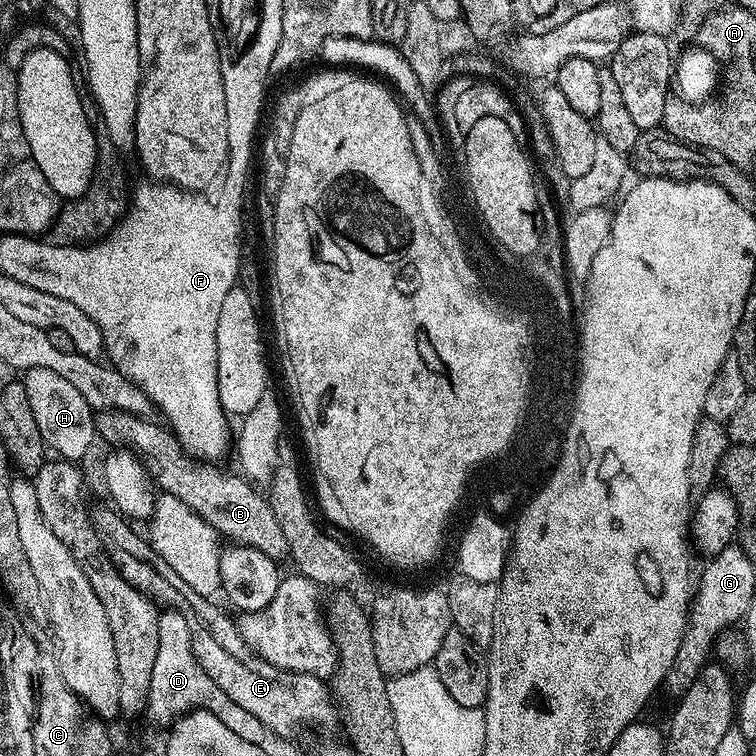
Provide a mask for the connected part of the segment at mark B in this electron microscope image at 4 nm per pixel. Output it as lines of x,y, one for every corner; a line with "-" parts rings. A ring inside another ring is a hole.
97,411
94,416
96,422
96,435
99,437
101,441
105,440
106,443
112,444
108,446
119,446
121,449
124,450
131,450
136,453
136,456
139,457
141,464
143,465
144,469
147,470
148,475
151,477
153,481
153,485
161,492
161,493
168,493
173,494
179,501
185,502
186,506
190,506
192,510
198,514
208,525
210,525
215,531
221,536
224,537
226,540
227,538
231,543
235,544
242,544
248,545
251,548
256,550
260,550
260,552
266,554
271,560
275,562
282,561
281,559
285,559
288,556
289,550
289,543
286,540
285,534
282,532
282,528
278,525
278,520
274,517
274,512
270,509
268,504
267,497
260,491
260,493
256,492
256,489
245,477
236,474
236,476
232,474
228,474
222,470
220,470
220,466
212,463
211,461
203,461
198,460
197,458
190,456
183,447
181,447
180,443
178,442
178,438
174,433
171,432
167,427
159,426
158,423
153,422
151,420
143,420
139,416
132,415
126,412
117,412
117,411

